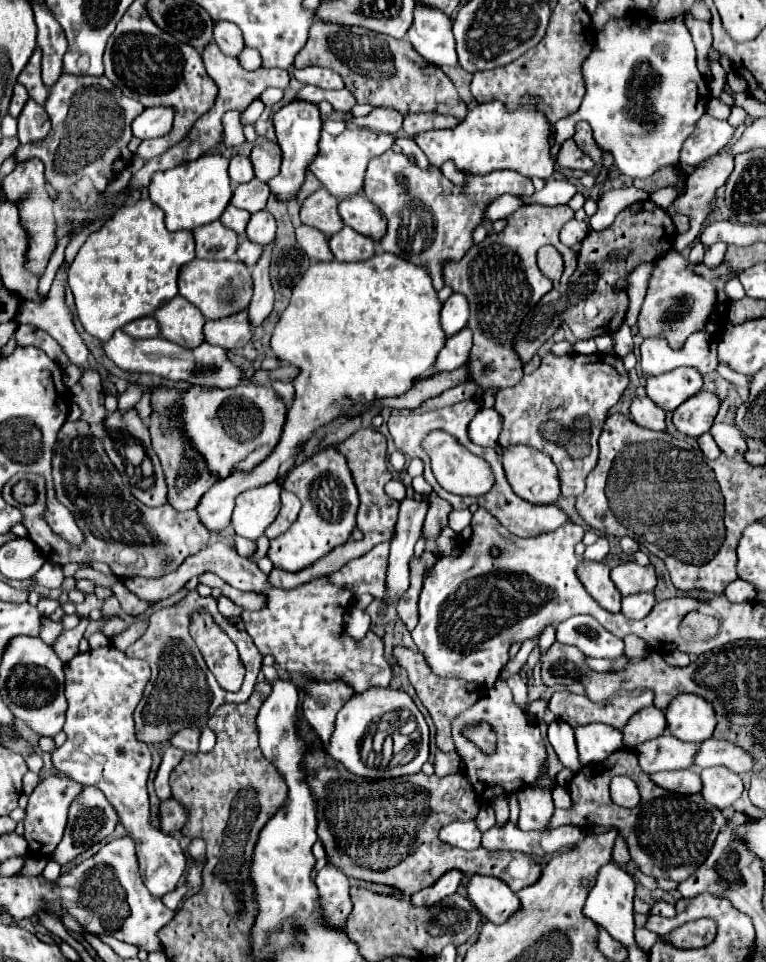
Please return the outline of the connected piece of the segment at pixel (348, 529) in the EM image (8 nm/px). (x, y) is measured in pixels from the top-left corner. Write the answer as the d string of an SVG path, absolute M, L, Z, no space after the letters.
M326 448L306 462L294 466L286 474L282 488L294 492L300 498L302 510L290 530L270 540L268 558L274 562L274 568L298 572L312 566L316 560L330 554L334 548L342 546L350 538L356 526L358 492L344 458L334 448Z

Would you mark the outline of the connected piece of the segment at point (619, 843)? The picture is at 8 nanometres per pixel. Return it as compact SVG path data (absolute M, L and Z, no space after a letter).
M620 836L616 838L614 850L612 850L612 858L614 858L614 862L616 862L616 864L620 864L620 866L626 866L626 864L630 862L630 854L628 854L626 844L624 844L624 840L622 840Z

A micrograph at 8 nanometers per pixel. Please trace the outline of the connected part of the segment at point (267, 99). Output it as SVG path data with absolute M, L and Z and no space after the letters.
M266 88L262 94L260 94L260 100L266 104L266 106L272 106L272 104L276 104L276 102L280 102L282 100L282 90L278 90L278 88Z

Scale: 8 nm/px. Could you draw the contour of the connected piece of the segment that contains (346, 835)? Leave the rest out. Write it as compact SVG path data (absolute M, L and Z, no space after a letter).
M300 720L300 728L308 742L308 754L304 758L304 770L308 774L308 786L312 790L312 796L318 802L318 838L322 840L328 860L336 862L344 874L358 880L370 880L378 884L390 884L406 894L414 894L426 886L432 886L444 872L456 868L464 874L488 874L496 876L502 882L506 882L514 892L532 886L540 874L542 866L526 854L516 852L500 852L492 854L484 848L480 850L458 850L452 846L444 846L444 842L438 840L438 830L444 824L450 824L454 820L474 820L480 810L480 798L476 798L476 792L472 790L472 784L464 774L450 774L444 778L438 778L436 774L426 776L424 772L418 772L414 776L400 776L400 778L388 778L388 780L366 780L358 778L352 772L348 772L340 762L332 760L320 738L306 726L304 720Z

